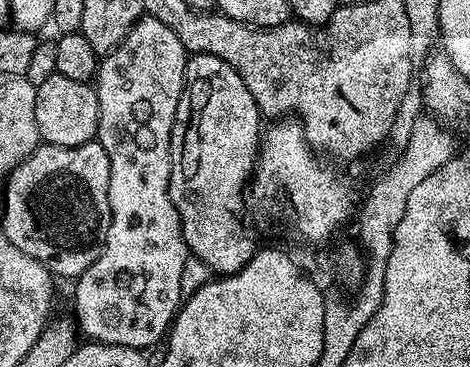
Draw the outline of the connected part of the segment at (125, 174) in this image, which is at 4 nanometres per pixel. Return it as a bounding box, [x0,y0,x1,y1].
[73,16,189,351]

